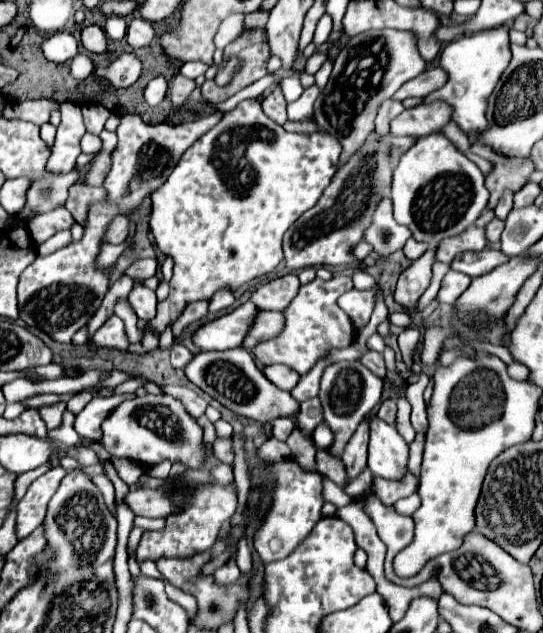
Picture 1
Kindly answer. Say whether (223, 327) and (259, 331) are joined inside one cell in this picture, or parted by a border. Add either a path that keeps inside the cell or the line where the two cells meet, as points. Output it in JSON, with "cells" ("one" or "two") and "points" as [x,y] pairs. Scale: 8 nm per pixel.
{"cells":"two","points":[[242,346],[245,340],[245,335],[249,332],[250,326],[253,325],[254,318],[257,316],[257,313],[259,311]]}

